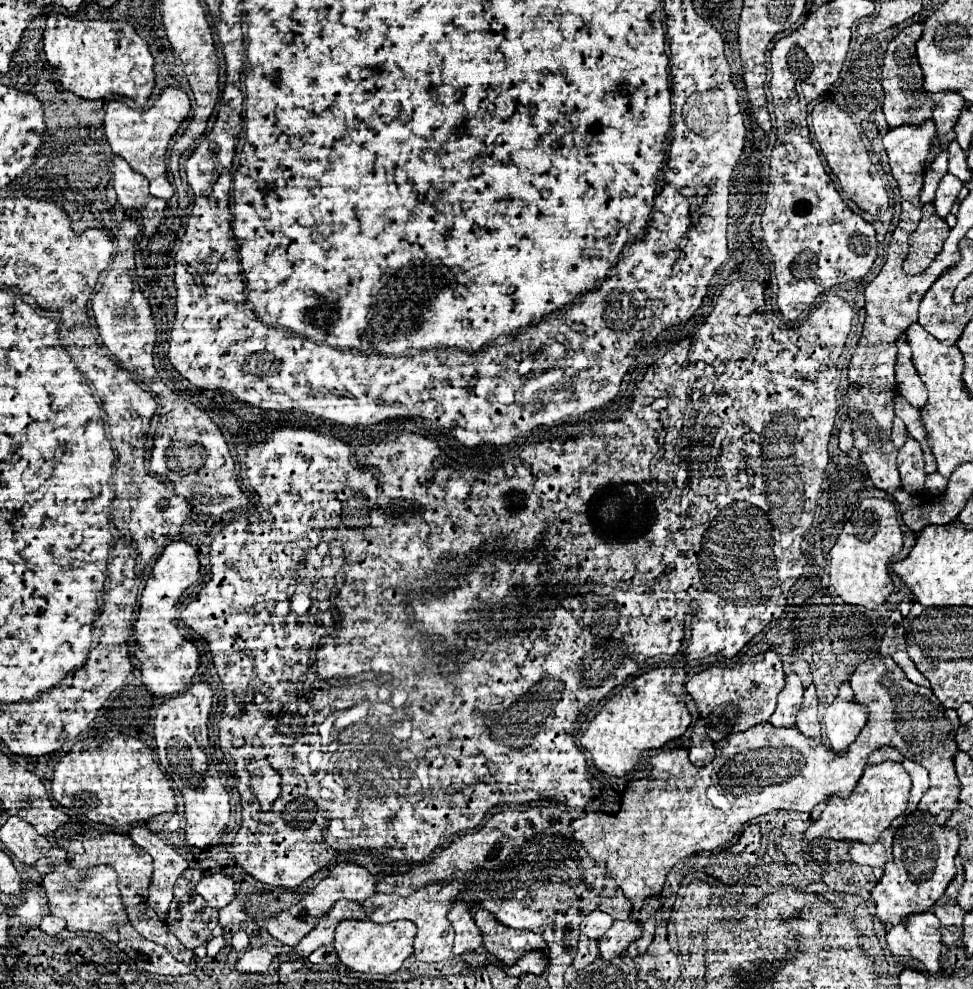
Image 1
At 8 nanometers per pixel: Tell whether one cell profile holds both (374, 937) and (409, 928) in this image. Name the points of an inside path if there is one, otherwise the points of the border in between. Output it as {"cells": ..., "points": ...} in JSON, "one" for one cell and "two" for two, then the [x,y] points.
{"cells":"one","points":[[391,937]]}

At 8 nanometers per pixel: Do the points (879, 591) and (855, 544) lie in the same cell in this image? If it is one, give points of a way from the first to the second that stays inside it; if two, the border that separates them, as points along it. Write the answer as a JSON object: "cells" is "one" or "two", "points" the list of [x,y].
{"cells":"one","points":[[865,569]]}

